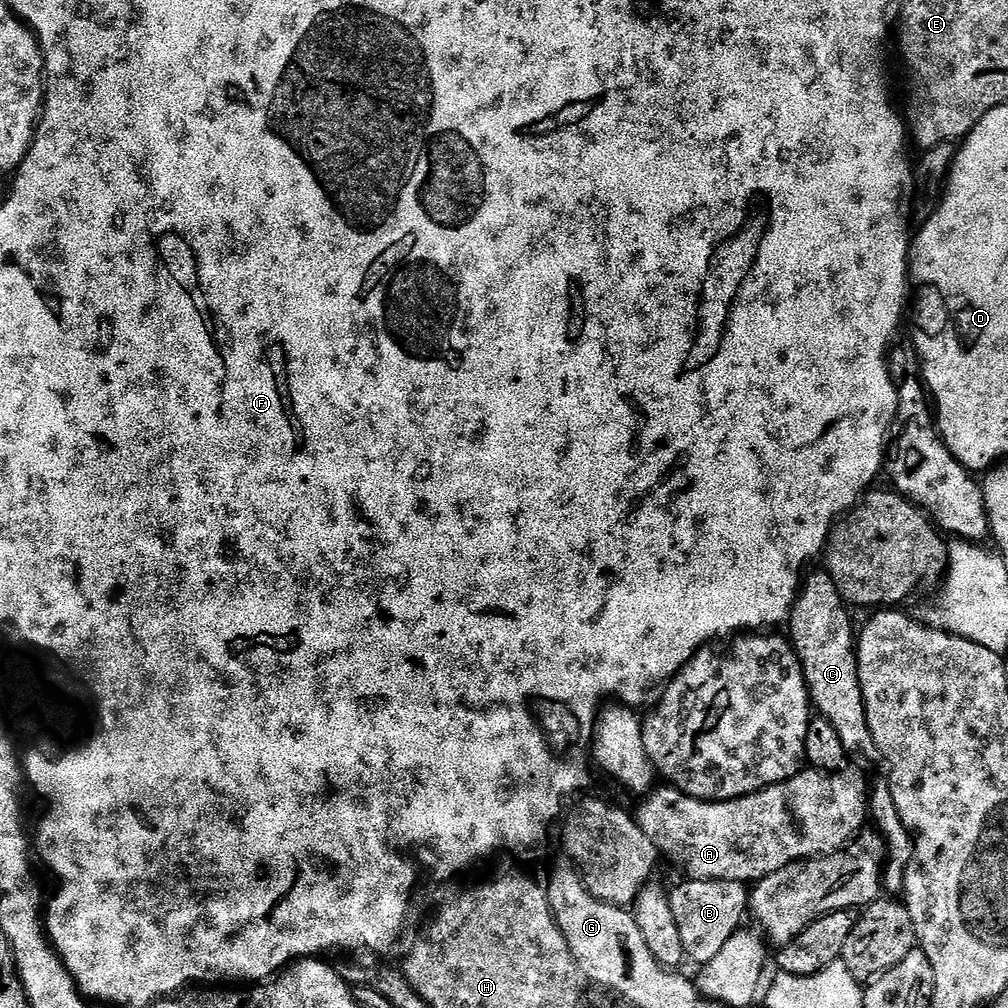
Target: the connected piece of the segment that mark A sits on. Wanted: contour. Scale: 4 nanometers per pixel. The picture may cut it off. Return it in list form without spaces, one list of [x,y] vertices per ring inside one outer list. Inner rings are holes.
[[[801,770],[796,776],[790,777],[781,784],[772,784],[769,788],[764,788],[761,792],[746,794],[737,800],[699,800],[693,796],[687,796],[685,792],[680,792],[671,786],[657,787],[649,791],[643,797],[640,809],[634,812],[636,825],[654,842],[657,853],[669,856],[676,864],[681,864],[688,871],[687,875],[693,880],[743,880],[745,882],[755,882],[764,876],[774,874],[791,864],[797,864],[800,860],[810,860],[814,856],[826,856],[834,852],[839,852],[857,835],[856,831],[867,821],[870,816],[870,787],[856,772],[849,770]]]

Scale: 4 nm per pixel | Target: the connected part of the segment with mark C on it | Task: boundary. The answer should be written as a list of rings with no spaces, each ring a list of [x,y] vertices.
[[[820,570],[810,576],[796,599],[790,617],[790,639],[804,663],[808,695],[815,711],[834,725],[842,738],[845,753],[852,754],[872,744],[872,731],[868,729],[856,661],[858,628],[852,625],[849,605],[827,571]]]

